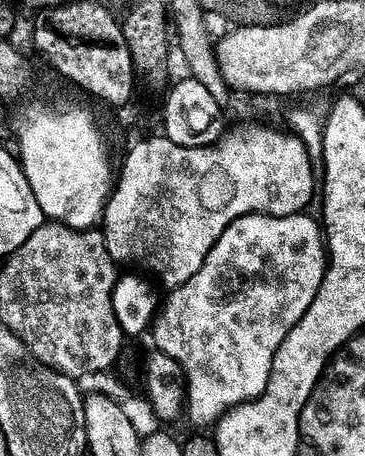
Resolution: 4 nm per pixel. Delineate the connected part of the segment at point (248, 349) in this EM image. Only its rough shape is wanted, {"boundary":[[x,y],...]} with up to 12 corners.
{"boundary":[[307,215],[242,216],[155,316],[203,430],[262,396],[327,273]]}

